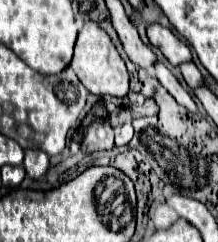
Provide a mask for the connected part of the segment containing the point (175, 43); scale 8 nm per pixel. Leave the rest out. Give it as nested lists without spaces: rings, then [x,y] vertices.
[[[149,25],[147,37],[151,45],[155,45],[173,67],[191,61],[191,49],[171,29],[161,27],[161,25]]]

